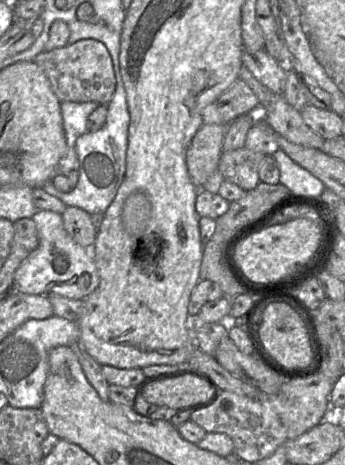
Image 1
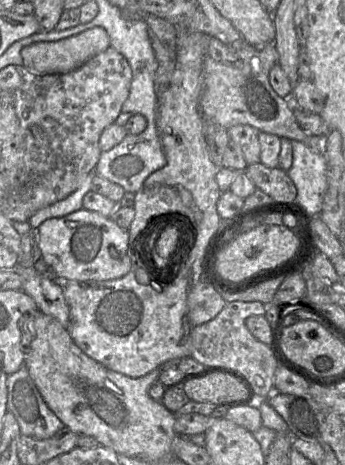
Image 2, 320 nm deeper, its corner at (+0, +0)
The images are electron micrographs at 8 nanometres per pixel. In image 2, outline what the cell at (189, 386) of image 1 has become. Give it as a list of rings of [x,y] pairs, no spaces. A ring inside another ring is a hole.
[[[224,373],[188,380],[184,382],[183,389],[191,401],[215,405],[246,400],[252,395],[245,382]]]

